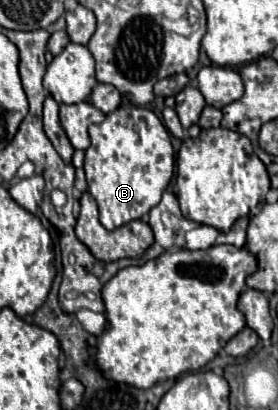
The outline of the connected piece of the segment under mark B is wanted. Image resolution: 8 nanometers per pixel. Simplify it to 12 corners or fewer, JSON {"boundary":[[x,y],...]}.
{"boundary":[[150,109],[90,125],[84,171],[100,223],[148,215],[174,175]]}

